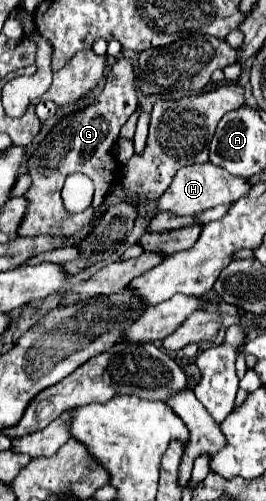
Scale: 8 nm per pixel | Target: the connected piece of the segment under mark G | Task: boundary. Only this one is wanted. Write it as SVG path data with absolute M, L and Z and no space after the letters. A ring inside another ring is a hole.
M119 58L107 74L107 84L97 98L97 102L81 112L69 114L63 118L53 132L41 142L39 150L29 158L29 174L33 178L33 186L29 188L29 216L25 218L25 224L19 228L19 236L25 234L41 234L49 232L51 236L65 234L71 236L79 230L83 230L95 210L103 204L103 198L111 186L111 182L119 176L119 164L113 156L113 144L117 142L121 126L129 120L129 116L137 110L137 94L135 94L135 72L127 58ZM83 172L87 174L95 184L95 196L93 206L87 208L81 214L69 214L61 202L61 188L67 178L67 174Z

